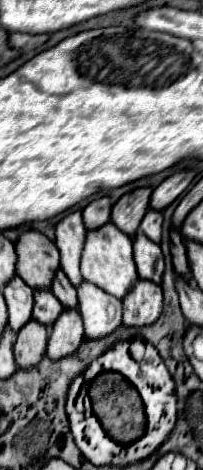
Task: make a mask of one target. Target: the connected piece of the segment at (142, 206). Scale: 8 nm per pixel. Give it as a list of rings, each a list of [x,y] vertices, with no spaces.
[[[144,186],[144,188],[136,188],[128,194],[124,194],[112,208],[112,222],[128,236],[134,236],[138,232],[138,224],[144,216],[144,212],[148,210],[150,204],[150,196],[152,196],[152,188]]]

